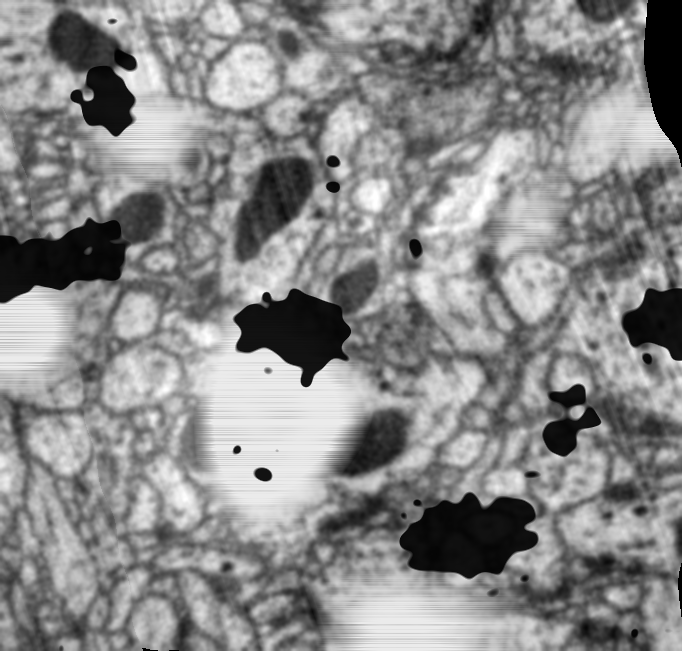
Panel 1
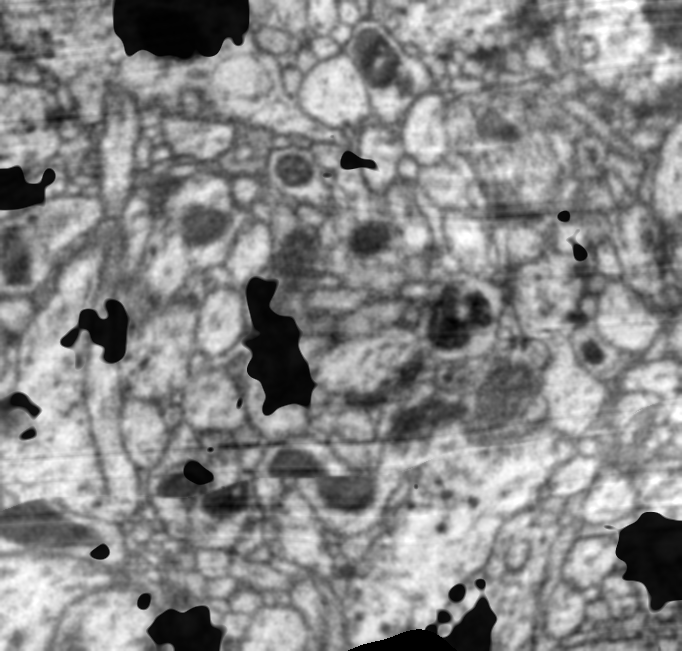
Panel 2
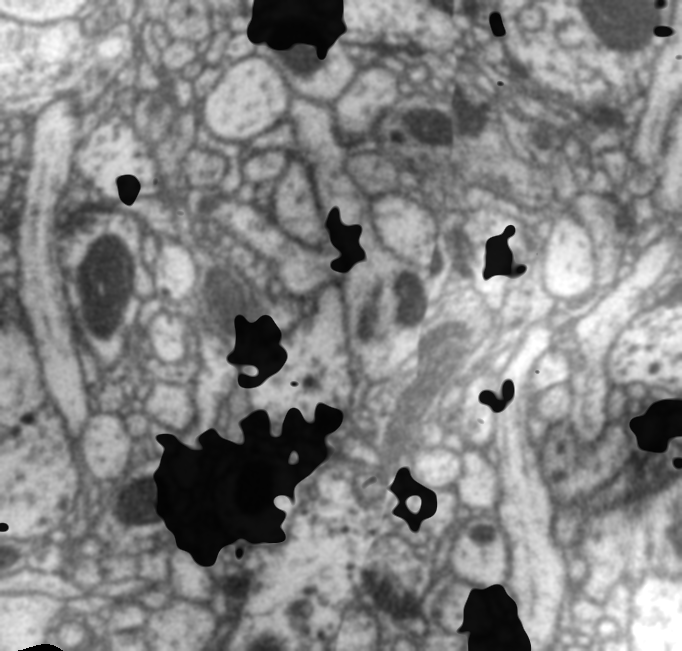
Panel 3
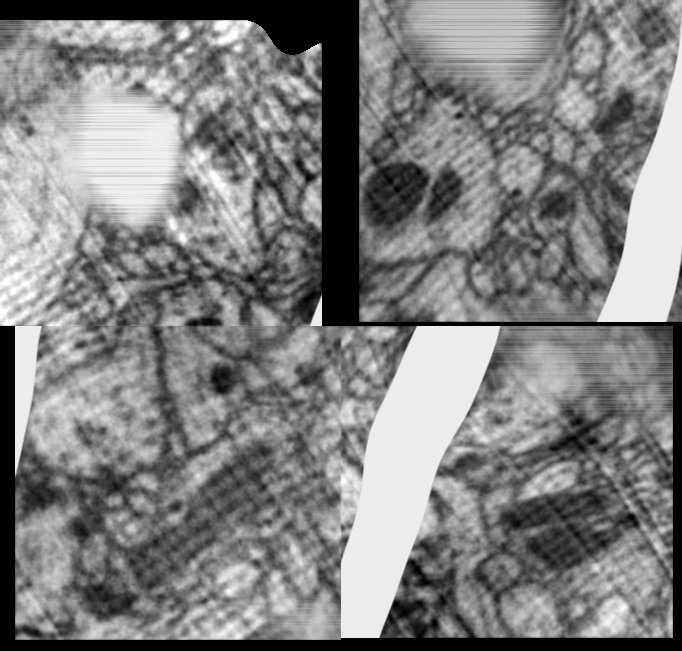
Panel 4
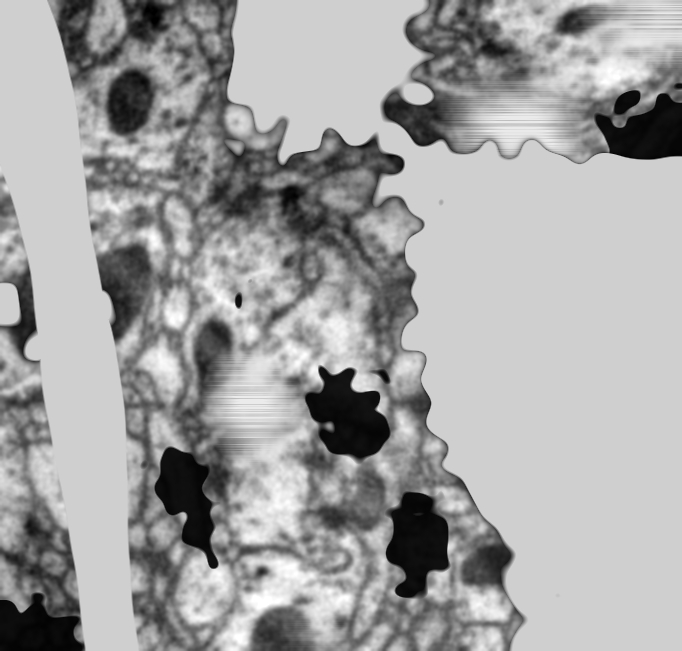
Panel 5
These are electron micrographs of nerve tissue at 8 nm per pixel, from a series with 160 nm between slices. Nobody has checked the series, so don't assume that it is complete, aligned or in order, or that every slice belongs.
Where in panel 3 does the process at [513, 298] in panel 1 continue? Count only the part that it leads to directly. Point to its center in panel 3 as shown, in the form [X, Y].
[569, 265]

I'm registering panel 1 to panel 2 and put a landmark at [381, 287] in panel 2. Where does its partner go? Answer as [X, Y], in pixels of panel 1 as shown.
[278, 255]

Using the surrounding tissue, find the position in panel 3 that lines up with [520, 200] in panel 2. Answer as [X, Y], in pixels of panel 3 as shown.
[479, 161]

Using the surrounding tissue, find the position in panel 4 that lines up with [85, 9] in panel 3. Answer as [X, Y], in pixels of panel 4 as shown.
[174, 47]

